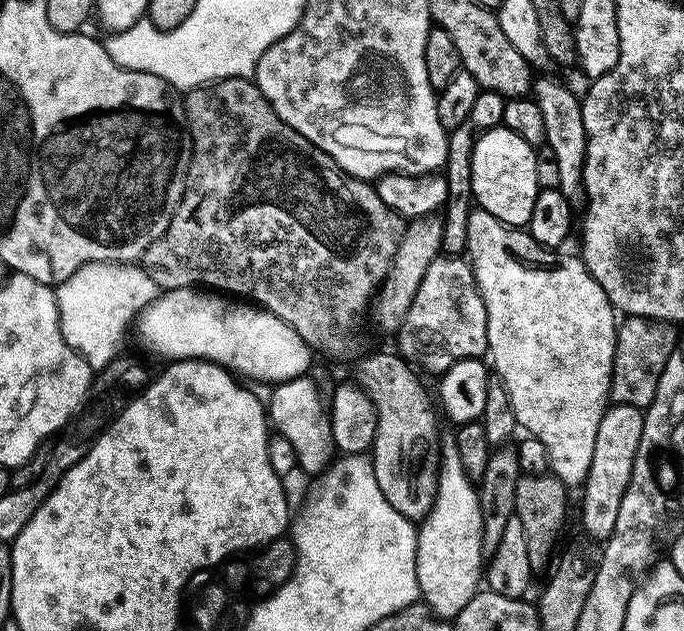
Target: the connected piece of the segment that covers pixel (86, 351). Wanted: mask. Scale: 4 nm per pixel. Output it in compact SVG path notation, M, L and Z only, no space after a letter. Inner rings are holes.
M99 260L87 264L54 288L62 338L66 338L71 348L94 370L103 370L121 355L120 343L128 327L131 324L133 327L140 313L158 295L154 278L150 278L143 267L124 263Z

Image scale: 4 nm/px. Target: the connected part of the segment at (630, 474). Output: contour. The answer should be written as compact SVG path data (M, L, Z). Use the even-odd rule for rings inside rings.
M612 404L604 411L602 422L598 422L598 438L594 438L594 458L590 462L588 478L582 485L584 491L584 509L580 512L580 520L584 528L599 542L607 541L608 535L614 530L614 522L618 522L618 506L622 506L624 493L628 491L634 480L636 461L641 455L640 448L644 444L645 413L634 406Z

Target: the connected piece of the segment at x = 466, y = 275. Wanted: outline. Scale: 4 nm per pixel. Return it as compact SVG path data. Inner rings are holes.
M463 255L436 256L422 275L421 284L410 303L409 312L398 333L399 351L405 360L416 362L419 356L428 356L431 352L445 352L453 361L480 358L488 350L488 315L480 289L476 286L476 275L472 273L471 263Z

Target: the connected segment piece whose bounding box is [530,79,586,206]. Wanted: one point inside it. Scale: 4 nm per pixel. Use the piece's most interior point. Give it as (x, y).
(565, 136)

